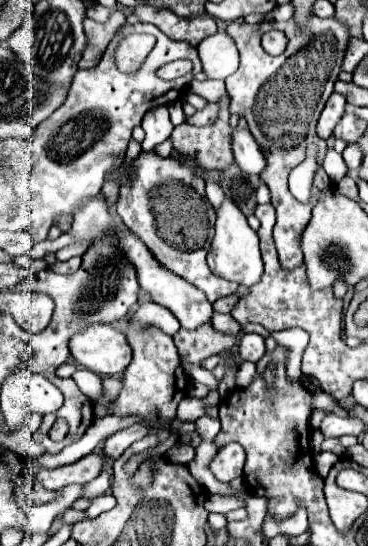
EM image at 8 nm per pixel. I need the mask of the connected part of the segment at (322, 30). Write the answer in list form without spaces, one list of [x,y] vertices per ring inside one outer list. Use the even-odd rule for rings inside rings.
[[[310,16],[304,32],[298,32],[294,22],[288,20],[288,22],[260,22],[260,24],[232,22],[226,28],[226,34],[234,38],[236,48],[240,52],[240,68],[226,78],[230,112],[246,118],[252,136],[262,146],[262,152],[268,160],[268,166],[260,174],[260,178],[268,184],[272,192],[276,222],[290,222],[292,226],[298,224],[300,226],[298,230],[302,234],[302,228],[306,228],[310,220],[310,212],[320,198],[320,192],[332,188],[332,182],[322,168],[322,158],[328,146],[326,146],[326,140],[318,138],[316,122],[326,100],[334,92],[334,82],[338,80],[338,74],[340,74],[350,32],[336,18],[320,20],[318,16]],[[268,30],[280,30],[286,34],[288,46],[284,54],[268,56],[268,52],[264,52],[260,38]],[[308,142],[316,142],[320,152],[318,152],[318,170],[314,174],[310,200],[302,204],[294,200],[294,196],[288,190],[288,174],[292,168],[304,162]]]

